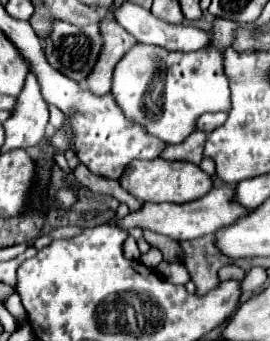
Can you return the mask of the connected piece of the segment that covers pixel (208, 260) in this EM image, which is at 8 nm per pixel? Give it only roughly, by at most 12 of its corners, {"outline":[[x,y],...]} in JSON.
{"outline":[[214,235],[182,241],[182,263],[196,283],[196,295],[218,287],[224,265],[230,259],[216,249]]}

